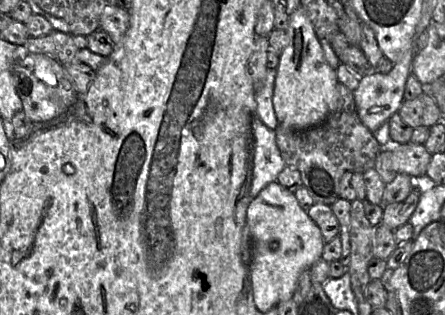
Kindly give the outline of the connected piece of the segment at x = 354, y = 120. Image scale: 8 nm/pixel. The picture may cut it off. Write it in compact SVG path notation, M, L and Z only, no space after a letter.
M338 82L338 101L335 110L321 124L304 129L290 130L278 125L275 129L276 142L281 156L287 166L296 168L315 204L331 206L339 198L339 181L345 172L362 172L374 168L378 153L383 148L366 126L361 122L355 105L354 93Z

